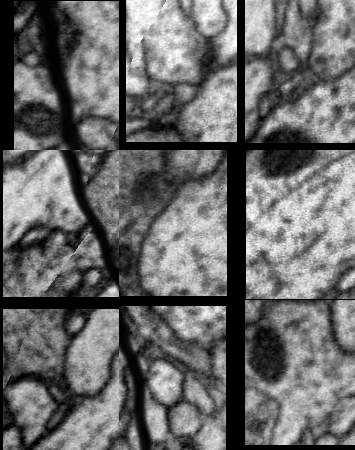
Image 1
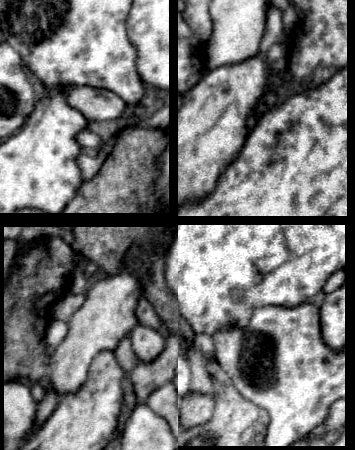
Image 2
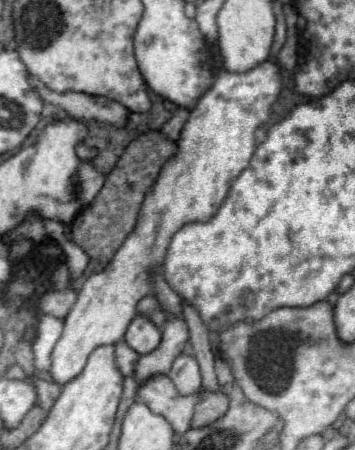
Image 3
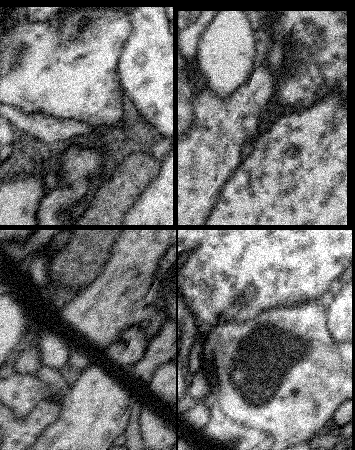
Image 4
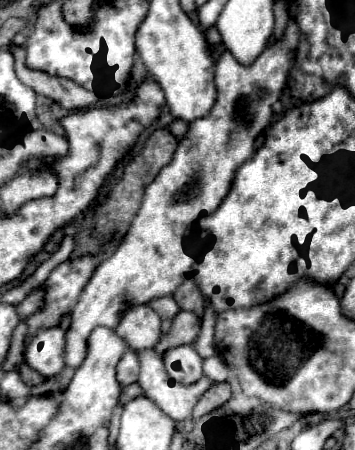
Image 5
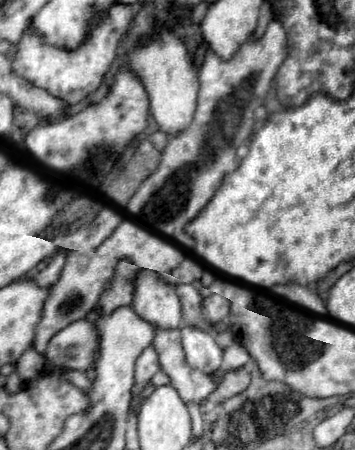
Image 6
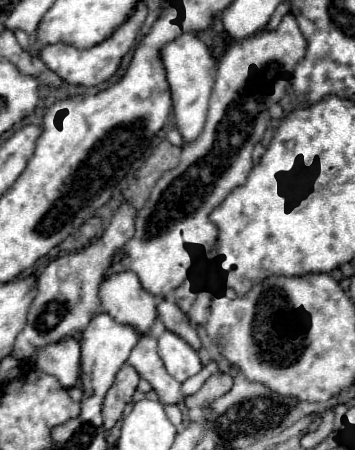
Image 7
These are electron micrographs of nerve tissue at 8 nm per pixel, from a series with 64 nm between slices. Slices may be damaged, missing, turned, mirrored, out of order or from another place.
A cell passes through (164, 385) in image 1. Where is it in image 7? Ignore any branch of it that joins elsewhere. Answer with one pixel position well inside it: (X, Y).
(181, 362)

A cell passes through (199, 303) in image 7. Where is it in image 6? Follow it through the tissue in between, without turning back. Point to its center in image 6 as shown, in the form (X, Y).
(217, 309)

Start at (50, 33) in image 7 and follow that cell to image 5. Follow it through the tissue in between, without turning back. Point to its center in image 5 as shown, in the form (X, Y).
(78, 8)

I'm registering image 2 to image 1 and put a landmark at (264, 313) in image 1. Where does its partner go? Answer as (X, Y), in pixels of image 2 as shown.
(253, 321)

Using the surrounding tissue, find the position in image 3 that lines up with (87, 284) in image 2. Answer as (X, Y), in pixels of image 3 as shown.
(84, 282)

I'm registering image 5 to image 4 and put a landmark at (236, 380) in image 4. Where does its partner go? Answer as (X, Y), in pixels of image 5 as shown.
(252, 367)

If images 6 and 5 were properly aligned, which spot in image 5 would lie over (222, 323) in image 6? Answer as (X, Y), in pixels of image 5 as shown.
(202, 334)

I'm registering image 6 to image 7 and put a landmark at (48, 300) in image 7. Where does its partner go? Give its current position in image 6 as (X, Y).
(68, 288)

